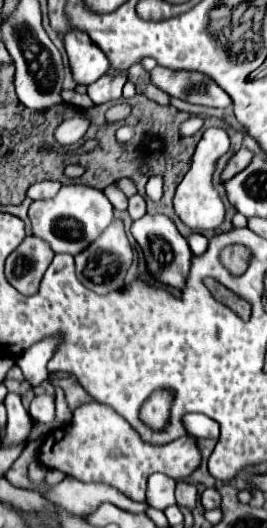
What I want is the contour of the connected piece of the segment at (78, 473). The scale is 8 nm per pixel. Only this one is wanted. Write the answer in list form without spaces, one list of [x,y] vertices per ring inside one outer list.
[[[85,403],[75,409],[69,425],[55,429],[45,437],[39,449],[39,461],[43,467],[59,469],[83,483],[107,483],[129,499],[143,503],[149,475],[163,473],[171,479],[187,479],[201,465],[201,451],[197,439],[191,435],[159,447],[143,443],[113,407],[103,403]]]

